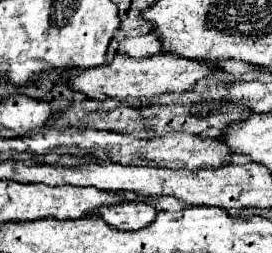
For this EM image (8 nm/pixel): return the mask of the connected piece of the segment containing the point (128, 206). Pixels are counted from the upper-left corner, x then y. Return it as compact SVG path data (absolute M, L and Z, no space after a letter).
M125 200L121 204L109 204L101 206L97 214L113 228L117 230L139 230L143 226L149 226L151 220L155 220L157 210L141 200Z

